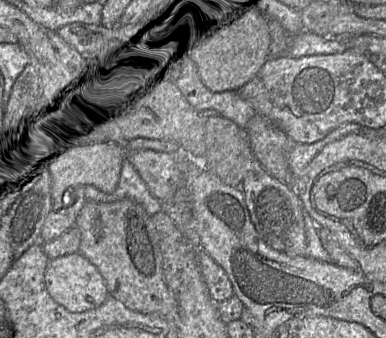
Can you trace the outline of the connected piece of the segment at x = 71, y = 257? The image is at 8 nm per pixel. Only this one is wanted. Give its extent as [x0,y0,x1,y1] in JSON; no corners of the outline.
[44,252,109,313]

